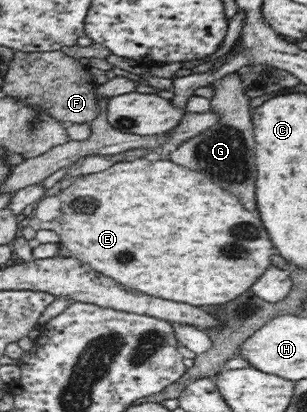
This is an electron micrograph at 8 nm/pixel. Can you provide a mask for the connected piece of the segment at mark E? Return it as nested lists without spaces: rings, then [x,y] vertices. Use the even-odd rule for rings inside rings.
[[[143,157],[115,163],[103,171],[82,175],[61,197],[85,199],[87,205],[61,203],[60,216],[54,219],[59,222],[55,233],[60,243],[71,251],[73,258],[125,288],[201,308],[233,301],[270,267],[273,244],[261,219],[247,211],[235,195],[221,189],[205,175],[171,161],[151,163]],[[91,199],[97,201],[95,209],[89,209]]]

